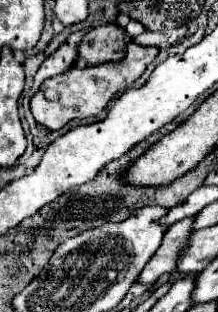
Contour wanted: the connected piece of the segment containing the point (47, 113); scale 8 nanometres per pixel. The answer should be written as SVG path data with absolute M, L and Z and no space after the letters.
M130 42L126 58L120 62L106 62L106 64L84 66L84 68L74 66L64 74L52 76L40 86L40 90L30 100L30 108L36 122L50 130L60 130L70 120L98 116L116 94L130 88L144 74L144 70L158 56L158 52L160 52L158 48L146 48L136 42Z

